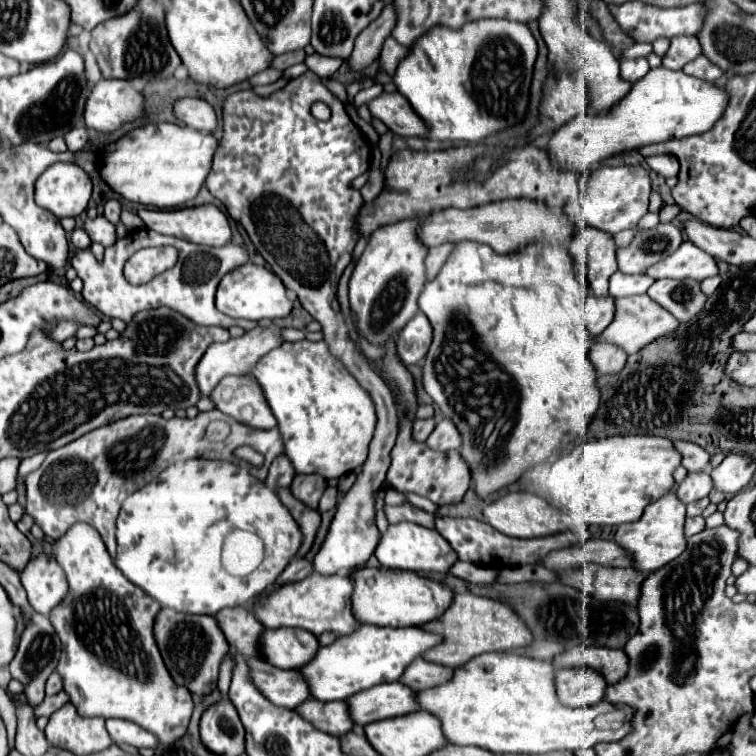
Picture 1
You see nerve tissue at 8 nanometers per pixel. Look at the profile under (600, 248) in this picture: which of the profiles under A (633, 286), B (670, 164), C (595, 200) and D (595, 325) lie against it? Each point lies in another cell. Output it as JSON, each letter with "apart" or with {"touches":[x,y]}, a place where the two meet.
{"A":{"touches":[608,282]},"B":"apart","C":{"touches":[598,228]},"D":{"touches":[600,296]}}

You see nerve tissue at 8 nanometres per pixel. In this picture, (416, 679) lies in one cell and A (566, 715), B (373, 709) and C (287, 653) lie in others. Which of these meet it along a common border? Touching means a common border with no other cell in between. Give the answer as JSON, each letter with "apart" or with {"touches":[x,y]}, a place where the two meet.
{"A":{"touches":[436,684]},"B":{"touches":[406,686]},"C":"apart"}

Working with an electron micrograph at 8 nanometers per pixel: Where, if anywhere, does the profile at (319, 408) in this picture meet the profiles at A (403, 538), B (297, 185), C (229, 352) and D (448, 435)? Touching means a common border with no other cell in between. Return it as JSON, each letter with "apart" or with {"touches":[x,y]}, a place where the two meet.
{"A":"apart","B":{"touches":[367,394]},"C":{"touches":[265,355]},"D":"apart"}

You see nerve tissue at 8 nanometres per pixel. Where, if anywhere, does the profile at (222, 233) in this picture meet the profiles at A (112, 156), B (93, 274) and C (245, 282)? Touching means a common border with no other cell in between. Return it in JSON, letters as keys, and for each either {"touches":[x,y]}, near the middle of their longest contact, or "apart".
{"A":{"touches":[164,209]},"B":{"touches":[185,239]},"C":"apart"}

